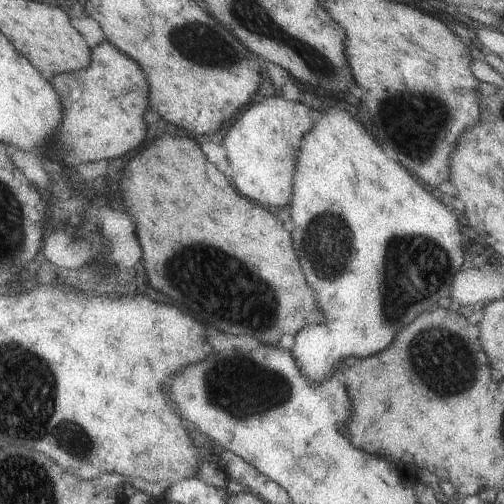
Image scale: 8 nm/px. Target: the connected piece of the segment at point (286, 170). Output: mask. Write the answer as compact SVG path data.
M276 94L247 105L222 130L223 148L231 168L231 186L249 200L263 206L285 206L290 202L293 172L301 138L313 128L315 119L302 103L287 101Z

